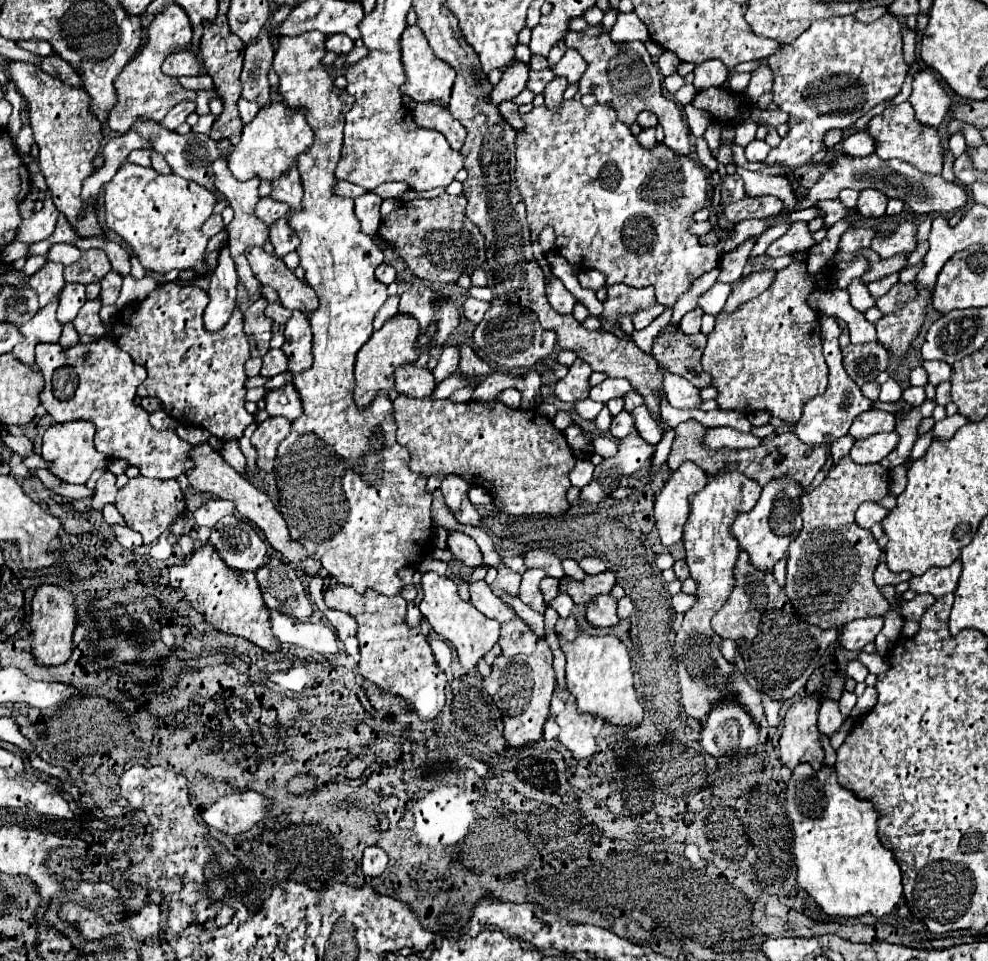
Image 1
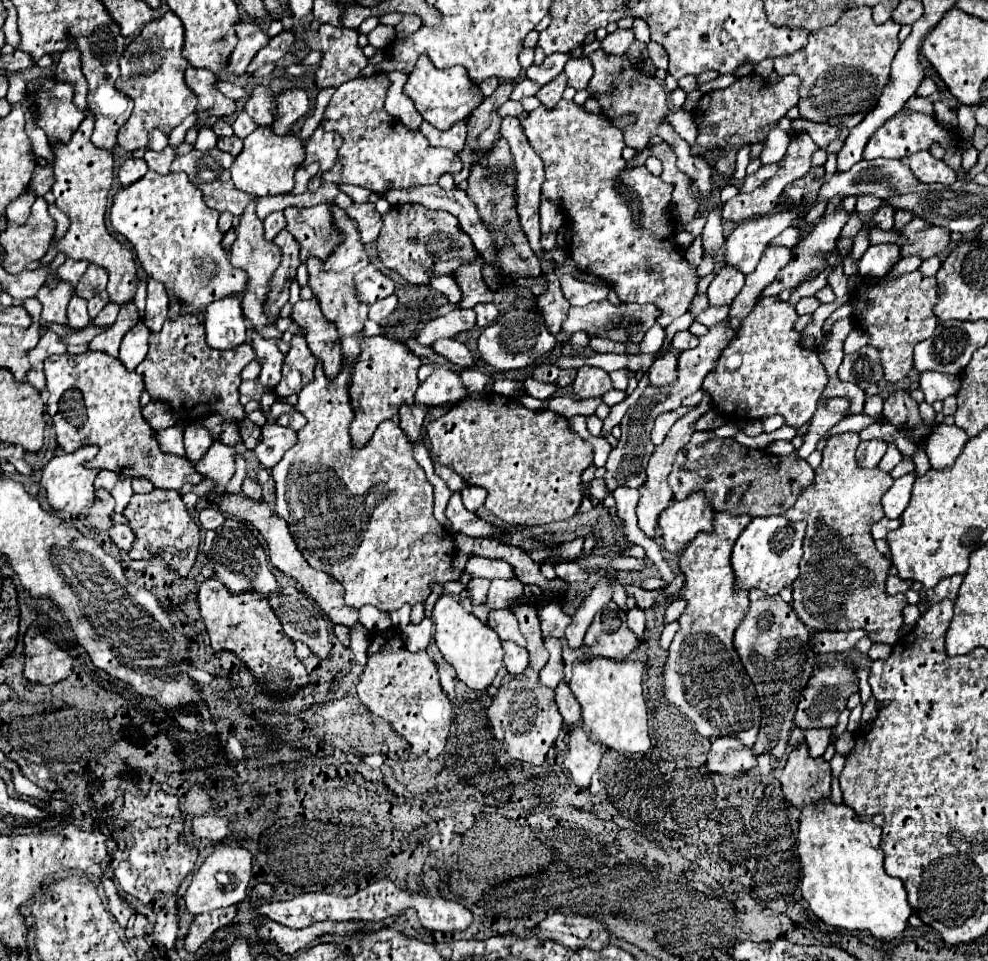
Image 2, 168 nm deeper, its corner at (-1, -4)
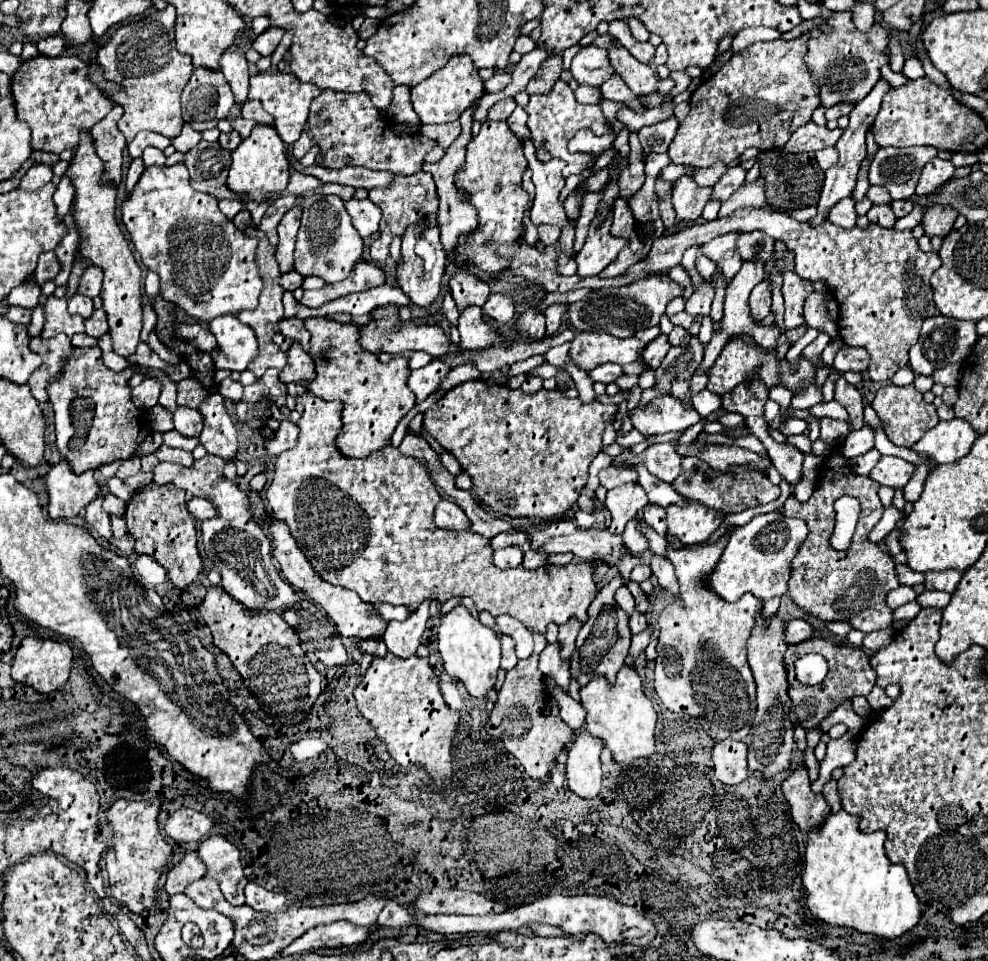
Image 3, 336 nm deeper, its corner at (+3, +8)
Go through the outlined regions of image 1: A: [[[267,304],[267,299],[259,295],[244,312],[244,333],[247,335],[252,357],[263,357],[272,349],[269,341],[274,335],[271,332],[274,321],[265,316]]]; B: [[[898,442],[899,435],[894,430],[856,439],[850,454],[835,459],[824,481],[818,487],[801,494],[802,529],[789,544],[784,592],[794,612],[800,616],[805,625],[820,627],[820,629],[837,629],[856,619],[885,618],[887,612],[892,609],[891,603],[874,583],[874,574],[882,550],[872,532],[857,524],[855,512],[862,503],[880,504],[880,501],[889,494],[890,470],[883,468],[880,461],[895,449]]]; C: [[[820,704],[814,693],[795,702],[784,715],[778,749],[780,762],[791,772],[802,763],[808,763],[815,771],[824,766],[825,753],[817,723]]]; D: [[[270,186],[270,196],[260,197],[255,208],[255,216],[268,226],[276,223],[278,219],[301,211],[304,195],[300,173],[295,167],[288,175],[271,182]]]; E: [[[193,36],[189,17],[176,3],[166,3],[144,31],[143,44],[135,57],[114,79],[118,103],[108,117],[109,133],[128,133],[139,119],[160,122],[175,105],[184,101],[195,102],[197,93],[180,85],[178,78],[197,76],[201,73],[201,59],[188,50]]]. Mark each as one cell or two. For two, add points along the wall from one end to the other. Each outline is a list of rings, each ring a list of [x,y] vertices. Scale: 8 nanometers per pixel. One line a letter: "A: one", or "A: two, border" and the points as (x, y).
A: one
B: two, border (850, 454), (850, 458), (858, 465), (879, 464)
C: one
D: two, border (269, 196), (282, 201), (288, 207), (288, 214)
E: two, border (187, 50), (173, 52), (161, 65), (161, 69), (167, 75), (177, 78)

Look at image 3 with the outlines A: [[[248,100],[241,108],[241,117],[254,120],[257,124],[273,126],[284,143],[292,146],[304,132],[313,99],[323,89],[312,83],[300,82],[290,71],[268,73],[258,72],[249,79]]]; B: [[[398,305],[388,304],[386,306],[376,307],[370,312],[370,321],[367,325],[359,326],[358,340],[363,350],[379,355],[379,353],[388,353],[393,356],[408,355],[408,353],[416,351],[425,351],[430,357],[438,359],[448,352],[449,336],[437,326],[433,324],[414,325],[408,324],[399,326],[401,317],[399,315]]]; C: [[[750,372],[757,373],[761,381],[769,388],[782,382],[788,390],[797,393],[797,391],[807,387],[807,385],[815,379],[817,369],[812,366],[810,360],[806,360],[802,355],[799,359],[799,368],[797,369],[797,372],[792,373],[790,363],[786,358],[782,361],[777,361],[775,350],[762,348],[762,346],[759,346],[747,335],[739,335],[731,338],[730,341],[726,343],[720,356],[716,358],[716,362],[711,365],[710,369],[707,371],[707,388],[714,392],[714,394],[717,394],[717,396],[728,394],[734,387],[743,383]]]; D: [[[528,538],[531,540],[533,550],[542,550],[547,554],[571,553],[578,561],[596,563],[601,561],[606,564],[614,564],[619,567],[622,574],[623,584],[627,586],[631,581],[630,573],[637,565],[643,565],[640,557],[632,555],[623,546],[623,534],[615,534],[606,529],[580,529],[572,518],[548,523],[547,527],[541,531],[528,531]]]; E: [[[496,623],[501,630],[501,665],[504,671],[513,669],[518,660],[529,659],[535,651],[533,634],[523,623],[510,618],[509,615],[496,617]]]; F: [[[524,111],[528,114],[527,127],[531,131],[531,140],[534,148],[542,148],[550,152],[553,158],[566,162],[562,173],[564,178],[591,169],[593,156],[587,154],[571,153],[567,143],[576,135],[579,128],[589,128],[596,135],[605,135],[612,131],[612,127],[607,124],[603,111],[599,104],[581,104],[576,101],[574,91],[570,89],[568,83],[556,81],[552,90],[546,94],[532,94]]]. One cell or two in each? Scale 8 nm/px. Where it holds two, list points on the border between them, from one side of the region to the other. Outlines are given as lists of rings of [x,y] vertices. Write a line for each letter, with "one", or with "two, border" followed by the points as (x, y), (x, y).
A: two, border (248, 100), (256, 99), (259, 101), (262, 107), (274, 119), (273, 125)
B: one
C: one
D: one
E: two, border (501, 634), (507, 634), (513, 641), (515, 655), (519, 659)
F: one

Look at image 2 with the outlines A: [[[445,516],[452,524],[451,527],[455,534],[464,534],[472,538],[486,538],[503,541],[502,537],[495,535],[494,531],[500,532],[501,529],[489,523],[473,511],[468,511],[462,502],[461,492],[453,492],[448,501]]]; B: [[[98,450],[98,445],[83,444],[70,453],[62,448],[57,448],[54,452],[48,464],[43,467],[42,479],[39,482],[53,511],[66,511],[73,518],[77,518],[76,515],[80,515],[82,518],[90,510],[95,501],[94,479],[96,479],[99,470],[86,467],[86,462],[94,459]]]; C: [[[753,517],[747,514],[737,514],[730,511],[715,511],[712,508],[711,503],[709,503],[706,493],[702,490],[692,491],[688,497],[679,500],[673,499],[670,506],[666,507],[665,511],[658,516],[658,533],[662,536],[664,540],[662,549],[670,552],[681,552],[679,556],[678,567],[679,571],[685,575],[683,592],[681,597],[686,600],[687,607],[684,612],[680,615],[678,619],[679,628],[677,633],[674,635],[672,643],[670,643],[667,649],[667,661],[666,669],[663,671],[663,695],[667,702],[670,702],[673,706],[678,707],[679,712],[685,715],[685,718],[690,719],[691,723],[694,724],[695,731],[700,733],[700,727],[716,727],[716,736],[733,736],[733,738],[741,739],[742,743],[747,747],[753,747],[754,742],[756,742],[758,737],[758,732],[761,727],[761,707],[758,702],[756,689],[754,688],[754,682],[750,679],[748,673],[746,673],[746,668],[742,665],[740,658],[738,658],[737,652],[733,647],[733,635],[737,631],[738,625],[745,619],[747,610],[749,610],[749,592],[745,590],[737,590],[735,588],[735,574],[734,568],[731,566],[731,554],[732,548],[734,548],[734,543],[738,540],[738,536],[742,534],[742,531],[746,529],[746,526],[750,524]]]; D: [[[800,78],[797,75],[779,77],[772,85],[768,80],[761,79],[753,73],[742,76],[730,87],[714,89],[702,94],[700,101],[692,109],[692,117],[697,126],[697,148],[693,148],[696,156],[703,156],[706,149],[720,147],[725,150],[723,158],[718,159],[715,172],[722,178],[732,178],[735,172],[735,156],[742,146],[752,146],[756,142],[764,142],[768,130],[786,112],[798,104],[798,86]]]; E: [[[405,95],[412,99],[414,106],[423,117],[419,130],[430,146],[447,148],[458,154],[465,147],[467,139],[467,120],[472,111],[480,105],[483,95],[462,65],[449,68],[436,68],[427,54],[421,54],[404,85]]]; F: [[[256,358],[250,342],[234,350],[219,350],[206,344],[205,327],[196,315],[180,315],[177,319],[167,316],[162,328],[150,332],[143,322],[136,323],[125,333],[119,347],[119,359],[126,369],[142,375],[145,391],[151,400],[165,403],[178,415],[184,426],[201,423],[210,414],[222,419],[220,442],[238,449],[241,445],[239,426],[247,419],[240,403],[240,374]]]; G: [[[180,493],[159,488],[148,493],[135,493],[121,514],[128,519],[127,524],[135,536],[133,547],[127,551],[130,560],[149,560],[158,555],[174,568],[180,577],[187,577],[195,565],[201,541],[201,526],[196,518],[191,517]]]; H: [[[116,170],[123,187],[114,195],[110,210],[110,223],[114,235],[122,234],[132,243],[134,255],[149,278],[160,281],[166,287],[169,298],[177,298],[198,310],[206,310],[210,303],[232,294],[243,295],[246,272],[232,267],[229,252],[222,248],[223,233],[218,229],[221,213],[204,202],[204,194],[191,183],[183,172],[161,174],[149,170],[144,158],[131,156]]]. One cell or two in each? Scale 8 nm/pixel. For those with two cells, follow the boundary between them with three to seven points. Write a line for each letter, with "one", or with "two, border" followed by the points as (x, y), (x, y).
A: one
B: one
C: two, border (715, 512), (711, 519), (712, 530), (698, 533), (681, 551)
D: one
E: two, border (423, 120), (439, 129), (452, 126), (457, 121), (465, 121)
F: two, border (150, 332), (145, 357), (135, 367), (135, 370)
G: one
H: two, border (149, 170), (132, 183), (128, 183), (123, 187)

